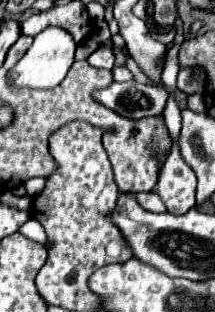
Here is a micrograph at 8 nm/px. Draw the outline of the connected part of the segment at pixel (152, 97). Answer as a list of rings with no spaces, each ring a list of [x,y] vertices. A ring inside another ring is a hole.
[[[114,81],[108,87],[94,91],[94,99],[98,103],[128,119],[144,119],[158,115],[164,109],[166,97],[168,95],[164,89],[142,85],[138,81]]]

